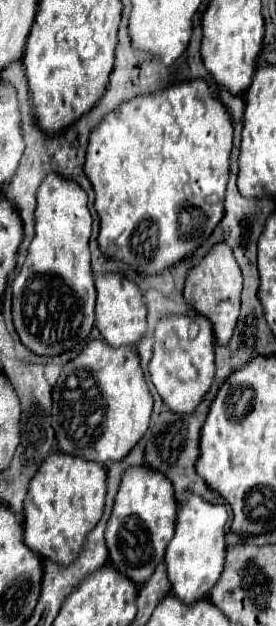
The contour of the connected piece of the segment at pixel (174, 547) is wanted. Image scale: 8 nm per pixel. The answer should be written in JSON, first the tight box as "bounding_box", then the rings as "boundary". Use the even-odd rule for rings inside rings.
{"bounding_box":[164,496,228,604],"boundary":[[[200,496],[188,498],[178,508],[174,538],[166,548],[164,562],[168,566],[168,580],[172,584],[172,592],[184,604],[206,598],[212,586],[218,582],[224,566],[224,552],[226,552],[226,542],[224,542],[226,520],[228,520],[228,512],[222,504],[210,504]]]}

